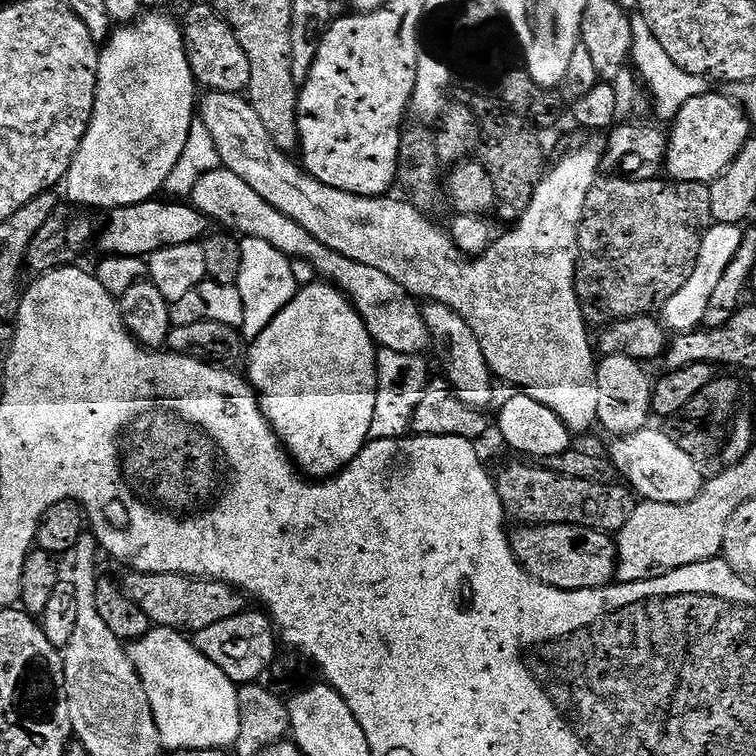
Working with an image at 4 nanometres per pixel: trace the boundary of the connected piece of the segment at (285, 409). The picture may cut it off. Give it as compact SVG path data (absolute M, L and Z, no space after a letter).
M315 282L309 285L308 288L299 289L295 298L273 318L270 326L266 326L266 330L262 330L262 334L258 334L258 338L251 341L250 347L246 352L246 365L248 364L246 379L255 388L257 396L260 397L260 404L264 409L265 416L271 421L272 428L275 429L276 435L279 436L281 444L288 449L289 457L291 457L297 469L305 477L335 477L337 473L348 467L348 463L364 449L365 444L368 443L370 437L373 435L372 419L376 416L376 400L378 401L378 389L381 385L381 373L376 368L377 355L378 345L372 339L366 322L361 318L356 307L352 305L352 301L335 284L327 282Z

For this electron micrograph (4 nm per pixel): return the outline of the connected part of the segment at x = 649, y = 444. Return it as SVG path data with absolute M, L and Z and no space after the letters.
M645 426L637 432L632 432L628 436L621 436L613 439L612 453L610 459L621 473L628 475L627 483L630 485L631 491L635 493L641 501L649 500L650 502L660 502L662 504L685 504L699 496L700 489L706 483L706 476L699 472L697 461L693 460L690 454L686 454L686 450L678 450L678 446L669 438L667 431L660 432L653 426Z

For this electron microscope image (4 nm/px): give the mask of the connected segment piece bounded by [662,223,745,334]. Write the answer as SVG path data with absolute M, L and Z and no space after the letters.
M713 223L702 238L702 246L698 254L698 262L694 266L694 274L678 290L676 294L668 299L662 306L662 324L671 333L697 331L704 323L706 306L710 306L710 298L714 295L714 289L718 282L722 282L722 274L726 274L726 266L734 262L734 254L738 254L738 246L742 246L742 238L745 229L739 224L717 224Z

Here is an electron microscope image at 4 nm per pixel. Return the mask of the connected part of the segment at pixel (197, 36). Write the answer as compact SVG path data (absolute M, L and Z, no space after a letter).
M211 3L196 4L182 19L184 49L197 85L208 92L247 93L250 82L250 58L242 50L242 42L234 30L216 11Z

